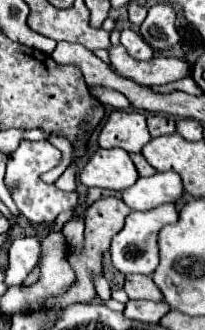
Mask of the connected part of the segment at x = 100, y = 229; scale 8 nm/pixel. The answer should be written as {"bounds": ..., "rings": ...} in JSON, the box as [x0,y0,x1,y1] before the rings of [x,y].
{"bounds":[48,196,132,310],"rings":[[[110,196],[110,198],[100,198],[100,200],[96,200],[96,202],[86,210],[86,232],[84,232],[82,256],[74,256],[72,248],[70,248],[70,256],[68,256],[72,268],[74,268],[76,274],[78,274],[78,282],[76,282],[76,286],[72,286],[72,290],[68,290],[64,296],[52,300],[50,306],[48,306],[50,310],[58,310],[60,306],[70,306],[70,304],[74,304],[74,302],[90,302],[90,300],[96,296],[94,284],[92,284],[92,280],[90,280],[90,274],[92,274],[92,272],[94,272],[94,274],[102,274],[102,262],[100,262],[102,252],[106,252],[106,250],[110,248],[112,236],[118,234],[118,232],[124,228],[124,218],[126,218],[130,212],[132,212],[132,210],[130,210],[120,198],[114,198],[114,196]]]}

